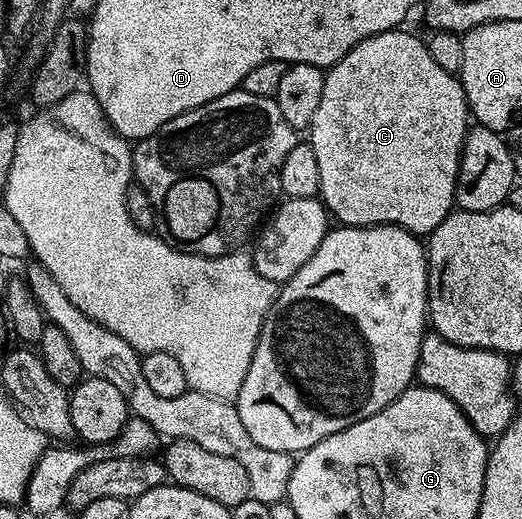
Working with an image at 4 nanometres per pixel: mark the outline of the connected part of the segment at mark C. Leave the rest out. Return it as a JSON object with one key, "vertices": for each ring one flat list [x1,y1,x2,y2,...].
{"vertices":[[405,30,383,32,377,36,358,42,350,51,327,69,322,86,322,99,318,111,314,114,314,122,310,129,310,143,314,150,314,158,318,158,318,178,320,179,320,195,325,208,333,217,336,216,341,225,350,228,369,228,375,224,399,224,408,232,424,238,448,217,456,203,456,179,460,169,460,155,464,149,464,139,468,137,470,113,464,87,453,73,442,70,434,58,430,58,430,50,423,39,411,36]]}

